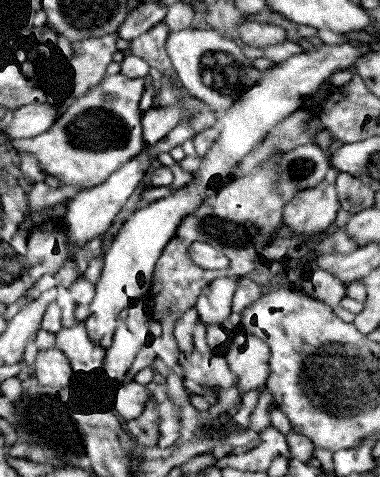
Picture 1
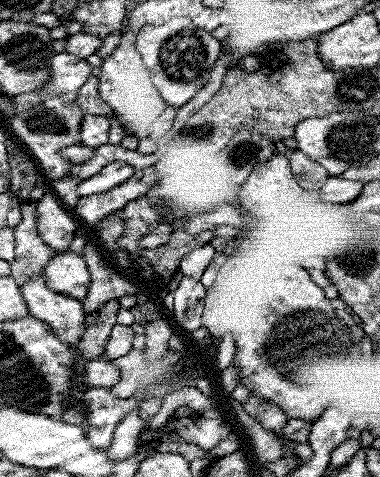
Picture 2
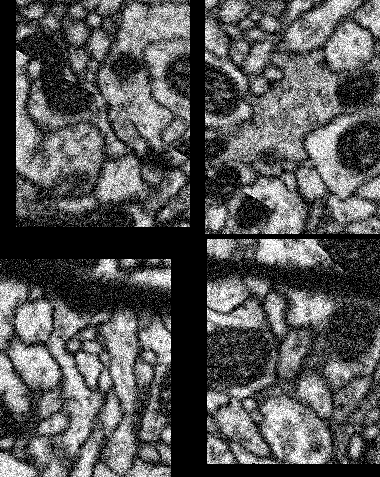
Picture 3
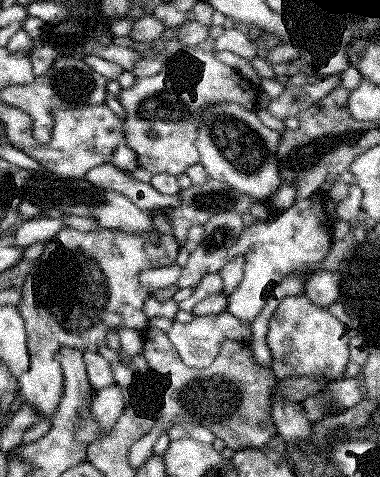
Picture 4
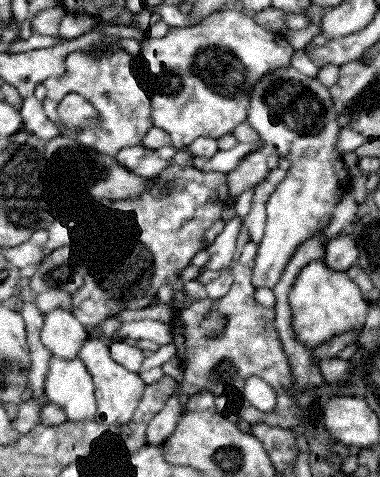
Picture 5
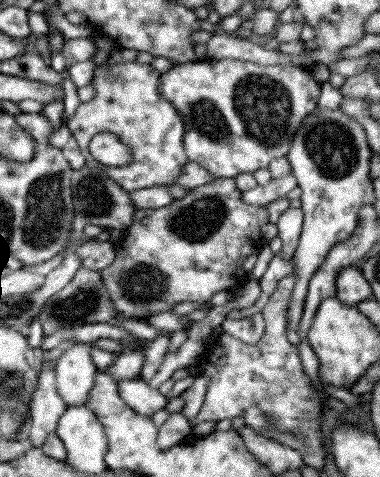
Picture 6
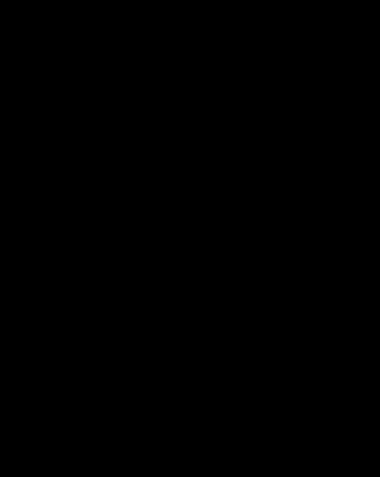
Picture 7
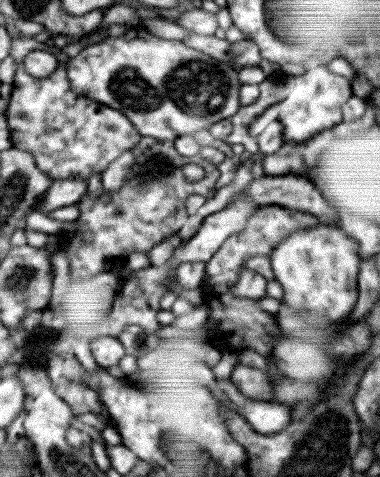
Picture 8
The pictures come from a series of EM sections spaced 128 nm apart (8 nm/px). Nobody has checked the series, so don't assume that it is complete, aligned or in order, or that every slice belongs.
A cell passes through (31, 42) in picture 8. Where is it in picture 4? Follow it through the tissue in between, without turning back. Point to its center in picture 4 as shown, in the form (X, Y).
(86, 136)

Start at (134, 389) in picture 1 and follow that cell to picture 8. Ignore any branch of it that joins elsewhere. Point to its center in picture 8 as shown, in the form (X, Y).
(107, 351)

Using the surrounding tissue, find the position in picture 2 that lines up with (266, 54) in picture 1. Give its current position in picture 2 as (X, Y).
(215, 23)

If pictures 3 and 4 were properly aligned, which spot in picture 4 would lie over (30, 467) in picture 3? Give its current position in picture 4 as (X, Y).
(21, 462)

